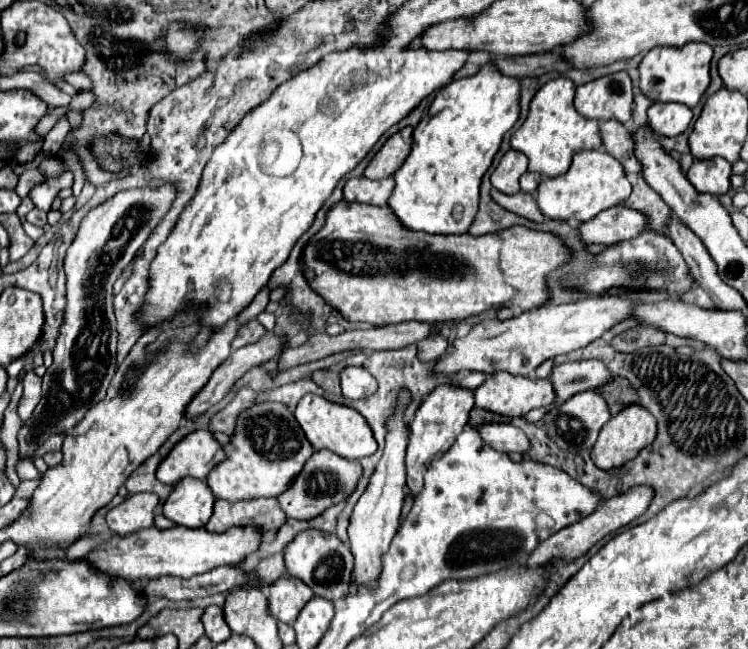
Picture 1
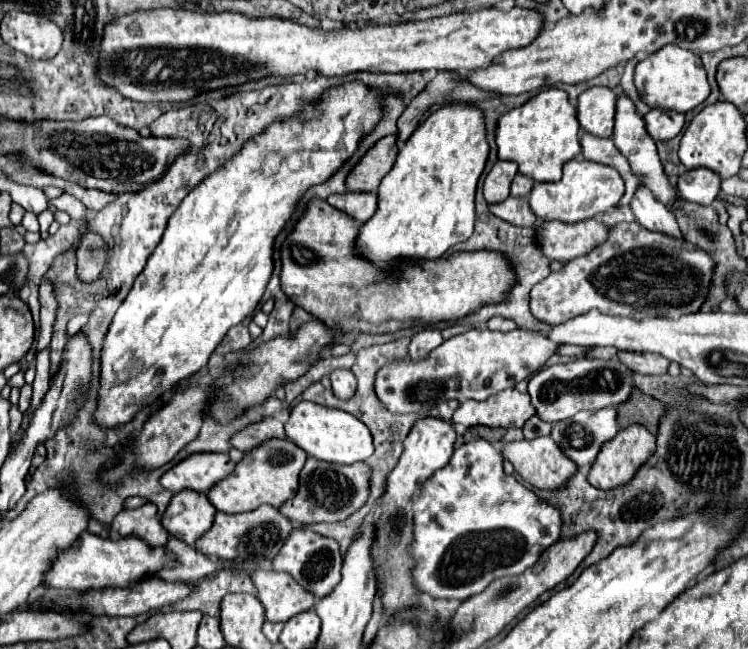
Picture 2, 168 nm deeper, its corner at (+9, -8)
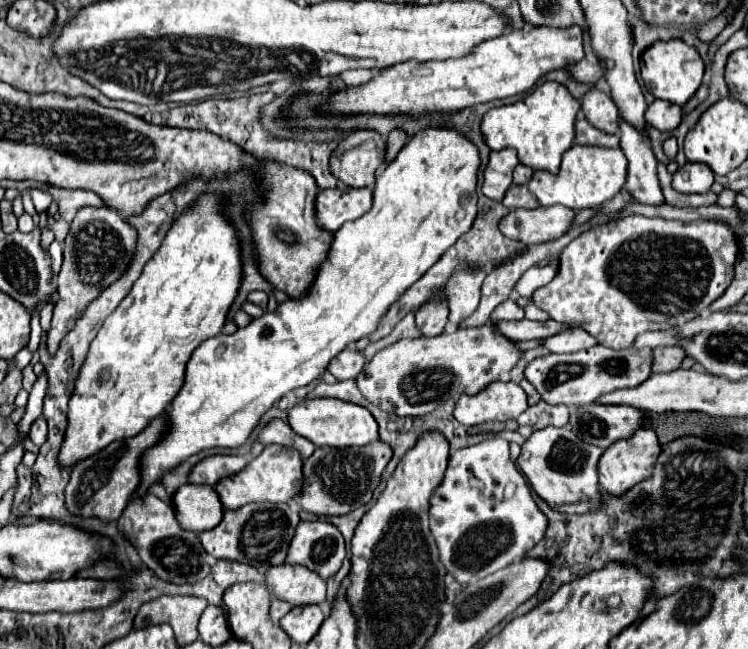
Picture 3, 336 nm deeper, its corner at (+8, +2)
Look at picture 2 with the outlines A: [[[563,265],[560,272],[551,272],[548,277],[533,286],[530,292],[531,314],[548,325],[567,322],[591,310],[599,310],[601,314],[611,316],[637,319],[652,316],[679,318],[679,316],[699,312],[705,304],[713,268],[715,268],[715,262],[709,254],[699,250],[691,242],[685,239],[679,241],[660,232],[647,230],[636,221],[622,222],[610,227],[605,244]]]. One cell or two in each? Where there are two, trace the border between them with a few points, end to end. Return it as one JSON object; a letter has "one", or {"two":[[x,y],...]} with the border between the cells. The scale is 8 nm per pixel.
{"A":"one"}

